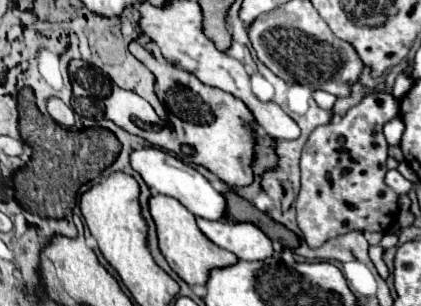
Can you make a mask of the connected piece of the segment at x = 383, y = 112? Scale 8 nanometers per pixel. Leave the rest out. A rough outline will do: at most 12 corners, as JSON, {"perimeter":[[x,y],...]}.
{"perimeter":[[372,93],[316,127],[302,149],[298,227],[310,249],[386,231],[384,123]]}

